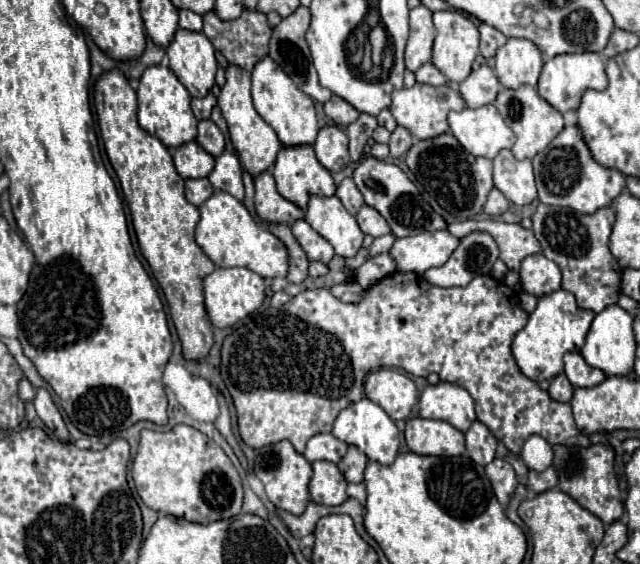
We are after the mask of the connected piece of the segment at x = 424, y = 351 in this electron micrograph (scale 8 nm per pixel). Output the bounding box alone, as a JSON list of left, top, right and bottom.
[221,272,591,454]

